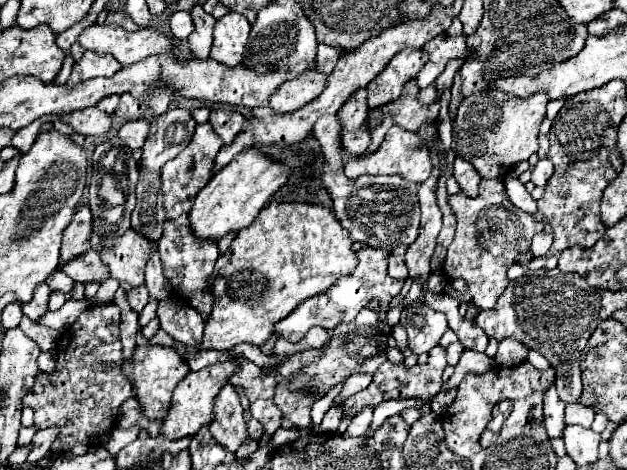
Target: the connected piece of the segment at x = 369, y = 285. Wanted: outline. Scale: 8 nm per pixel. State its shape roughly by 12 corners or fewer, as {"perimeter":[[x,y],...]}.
{"perimeter":[[360,250],[356,270],[302,302],[274,328],[300,342],[314,326],[352,322],[372,298],[386,322],[404,280],[388,276],[388,252]]}

